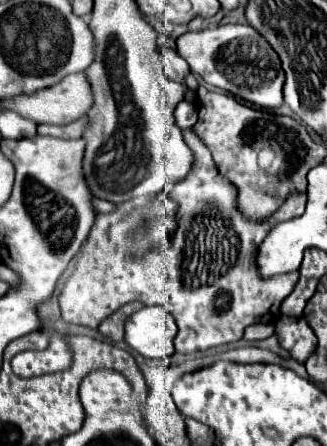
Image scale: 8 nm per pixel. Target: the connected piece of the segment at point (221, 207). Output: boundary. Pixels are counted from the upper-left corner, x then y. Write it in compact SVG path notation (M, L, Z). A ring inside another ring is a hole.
M185 129L183 137L193 151L193 167L185 179L171 183L165 189L165 195L179 205L179 229L175 231L171 245L167 245L167 249L151 251L141 259L127 257L105 239L105 229L121 215L97 215L89 241L83 245L81 257L77 259L77 269L59 297L61 319L65 323L93 327L93 293L115 293L115 297L119 293L121 299L125 297L125 301L119 301L121 305L127 301L141 301L143 305L161 305L167 309L179 327L175 351L189 355L239 341L247 325L275 323L279 319L279 305L293 291L299 273L259 279L255 273L255 253L275 223L303 213L307 197L291 195L291 199L285 201L267 223L249 223L235 209L235 187L215 171L209 149L199 141L193 129ZM99 277L123 277L125 281L99 281Z

